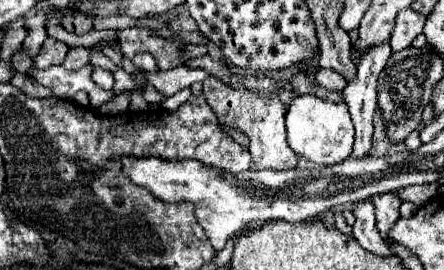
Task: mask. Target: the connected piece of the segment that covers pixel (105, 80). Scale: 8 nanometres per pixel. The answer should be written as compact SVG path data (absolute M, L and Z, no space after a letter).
M95 67L95 71L93 71L93 81L95 81L101 89L109 91L109 89L113 87L113 73L111 73L111 71L107 71L107 69Z

